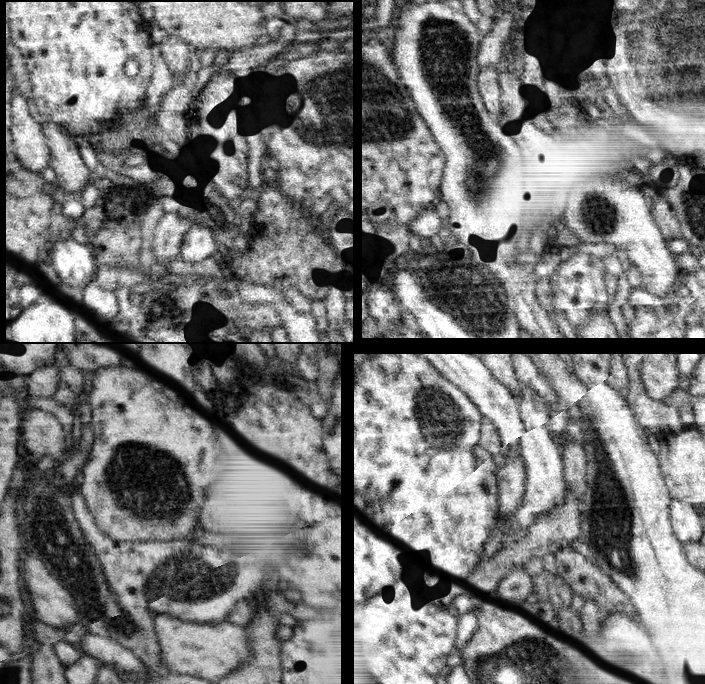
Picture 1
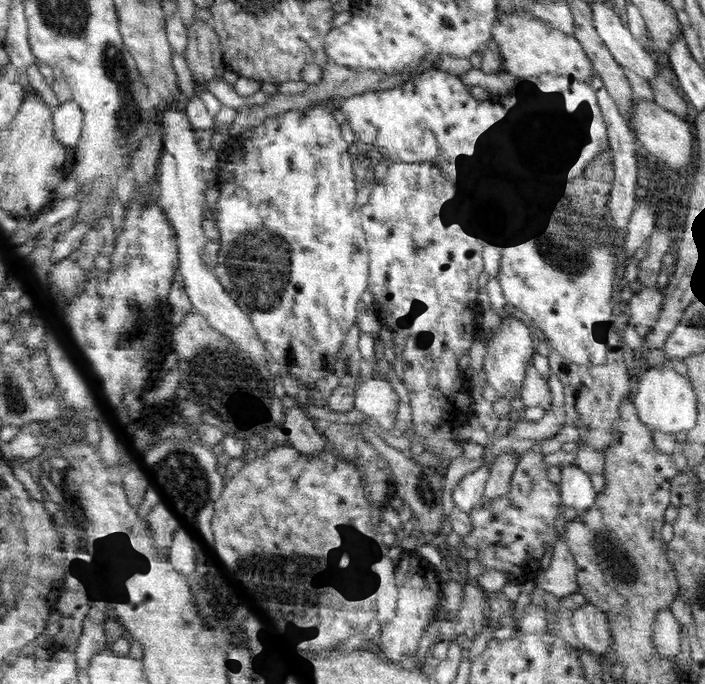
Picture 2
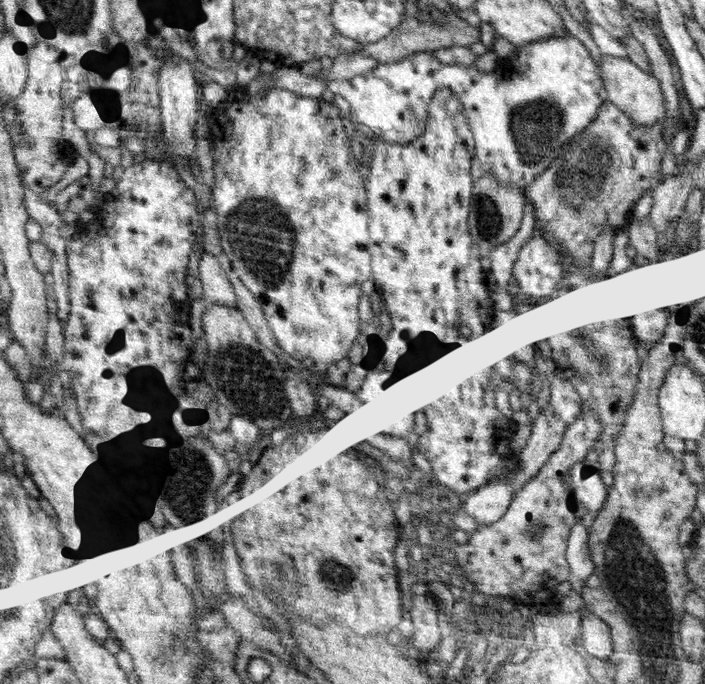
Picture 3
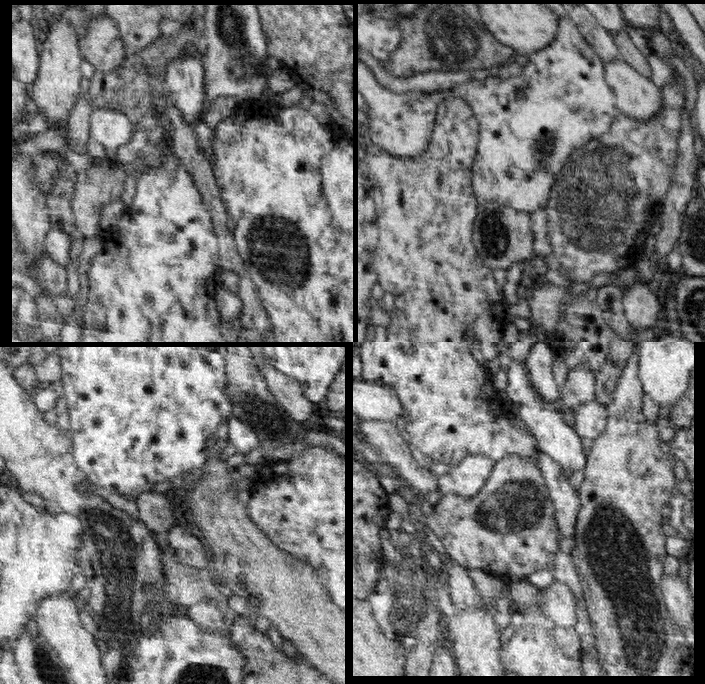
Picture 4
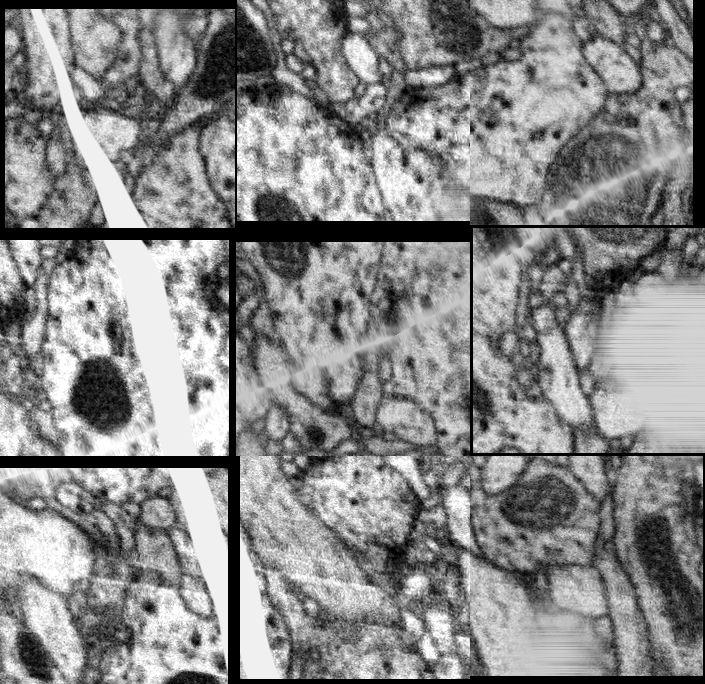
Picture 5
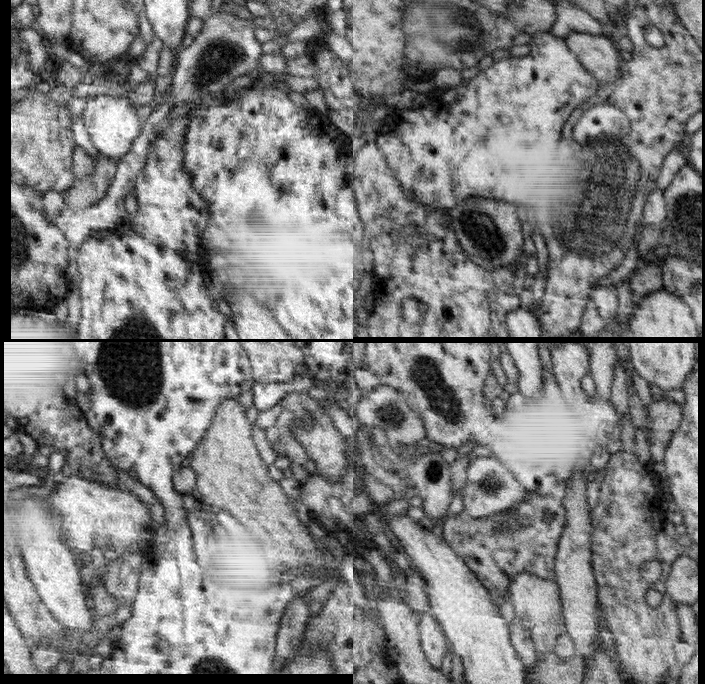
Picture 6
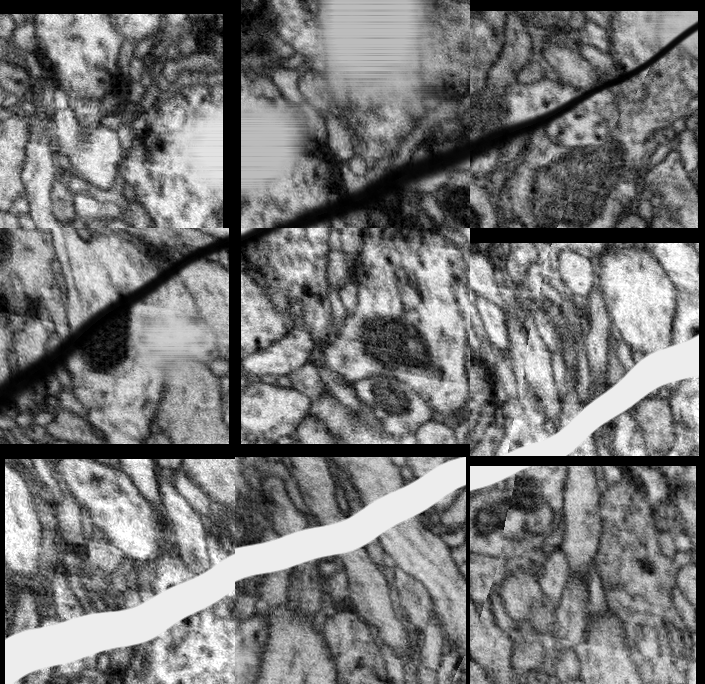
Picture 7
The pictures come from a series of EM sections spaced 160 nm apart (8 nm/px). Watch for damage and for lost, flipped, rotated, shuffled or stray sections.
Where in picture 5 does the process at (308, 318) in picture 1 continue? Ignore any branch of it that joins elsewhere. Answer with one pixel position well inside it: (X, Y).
(403, 417)

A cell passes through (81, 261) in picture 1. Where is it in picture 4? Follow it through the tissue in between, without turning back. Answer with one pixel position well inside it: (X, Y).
(557, 439)

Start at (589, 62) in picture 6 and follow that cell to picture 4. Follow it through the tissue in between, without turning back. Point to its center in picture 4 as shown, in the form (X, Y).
(637, 97)

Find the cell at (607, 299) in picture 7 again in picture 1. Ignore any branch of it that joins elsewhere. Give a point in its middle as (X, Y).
(43, 337)

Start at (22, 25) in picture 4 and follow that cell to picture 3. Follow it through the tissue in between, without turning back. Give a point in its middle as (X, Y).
(10, 59)

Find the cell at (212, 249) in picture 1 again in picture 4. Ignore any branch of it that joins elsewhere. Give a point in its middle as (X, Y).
(470, 475)

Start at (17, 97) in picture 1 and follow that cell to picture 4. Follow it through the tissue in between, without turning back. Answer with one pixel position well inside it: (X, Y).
(559, 604)

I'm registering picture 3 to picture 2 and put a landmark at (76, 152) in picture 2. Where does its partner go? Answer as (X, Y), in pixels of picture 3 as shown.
(85, 135)

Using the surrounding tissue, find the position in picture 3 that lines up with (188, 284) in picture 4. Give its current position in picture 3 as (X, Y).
(167, 260)

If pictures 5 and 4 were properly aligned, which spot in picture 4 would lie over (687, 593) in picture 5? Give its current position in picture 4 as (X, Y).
(645, 604)

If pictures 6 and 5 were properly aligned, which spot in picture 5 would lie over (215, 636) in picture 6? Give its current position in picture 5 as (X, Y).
(197, 661)

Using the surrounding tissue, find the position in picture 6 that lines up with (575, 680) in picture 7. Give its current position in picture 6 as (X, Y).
(566, 664)

